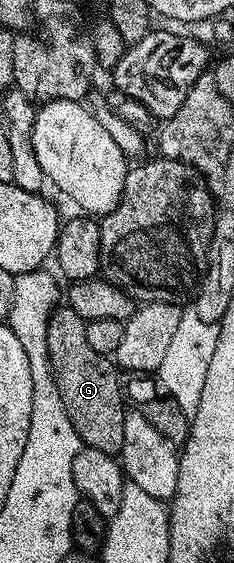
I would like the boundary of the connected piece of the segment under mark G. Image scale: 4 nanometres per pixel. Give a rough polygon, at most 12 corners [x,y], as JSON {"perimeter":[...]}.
{"perimeter":[[68,304],[49,315],[47,352],[84,445],[116,455],[127,405],[119,370],[87,344]]}

